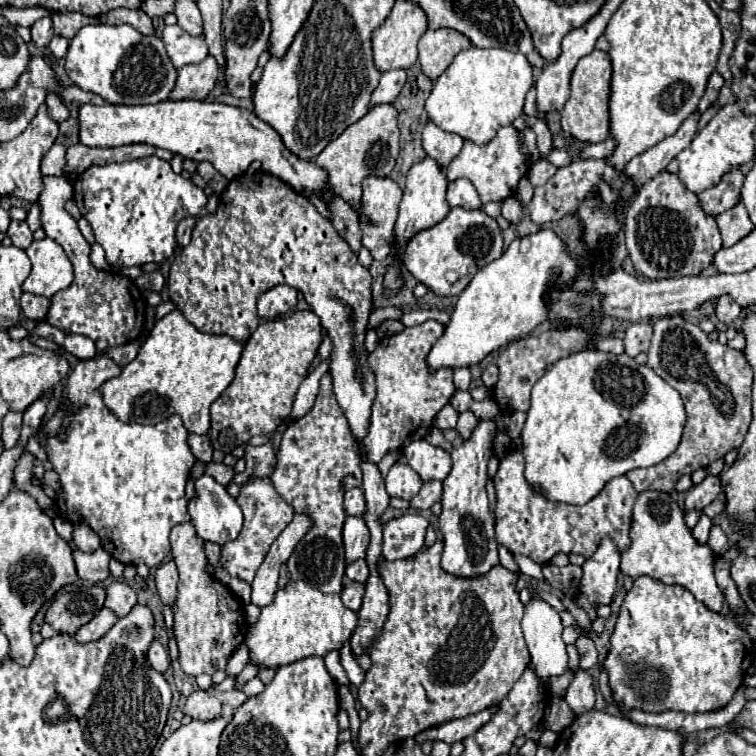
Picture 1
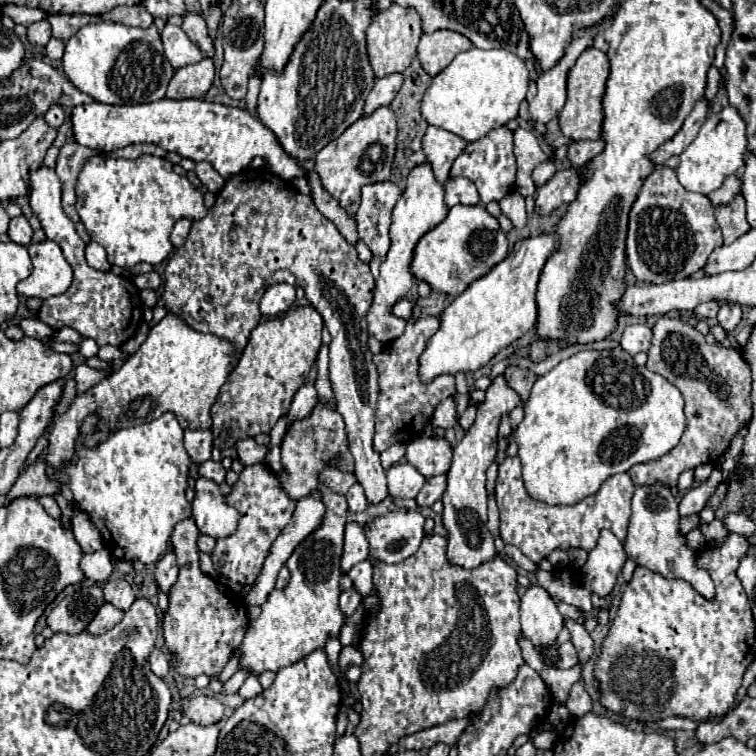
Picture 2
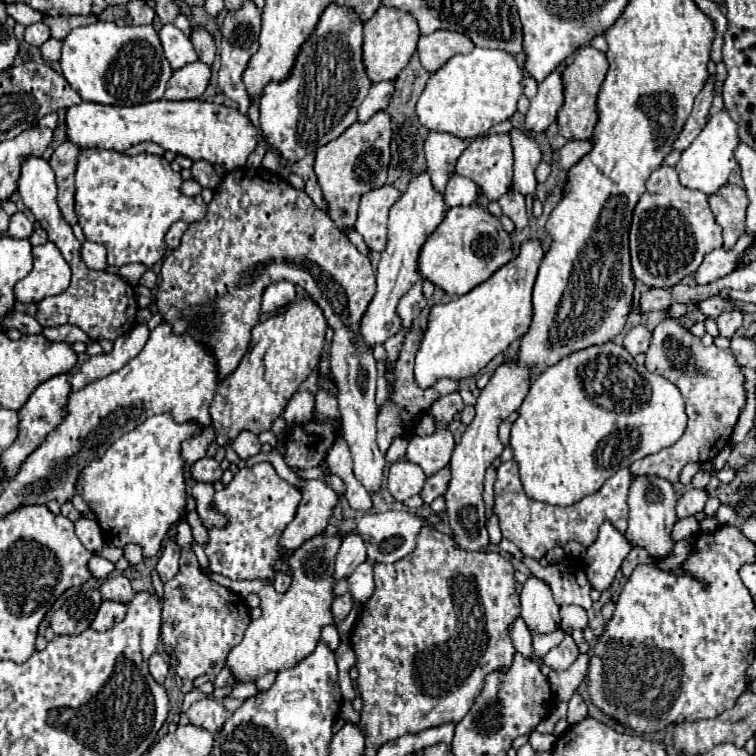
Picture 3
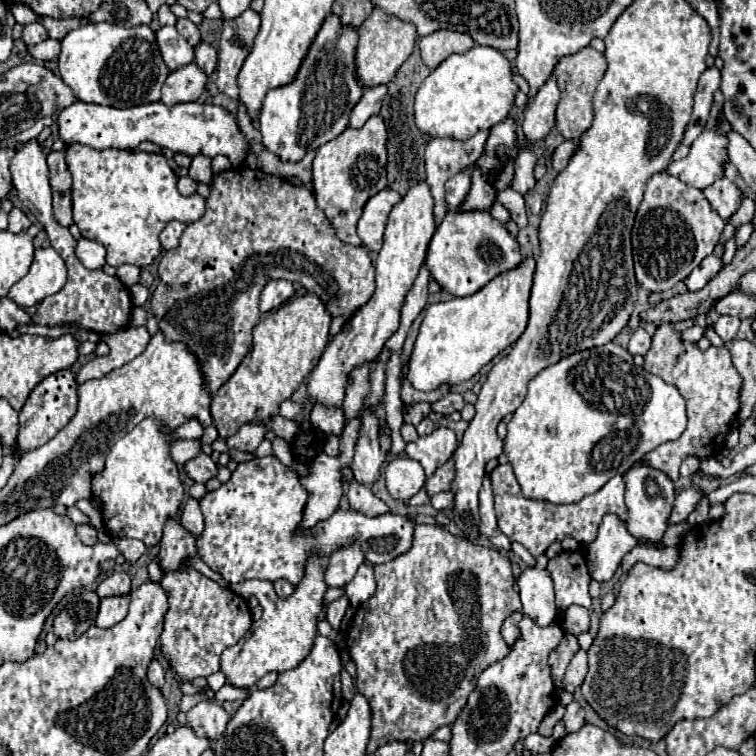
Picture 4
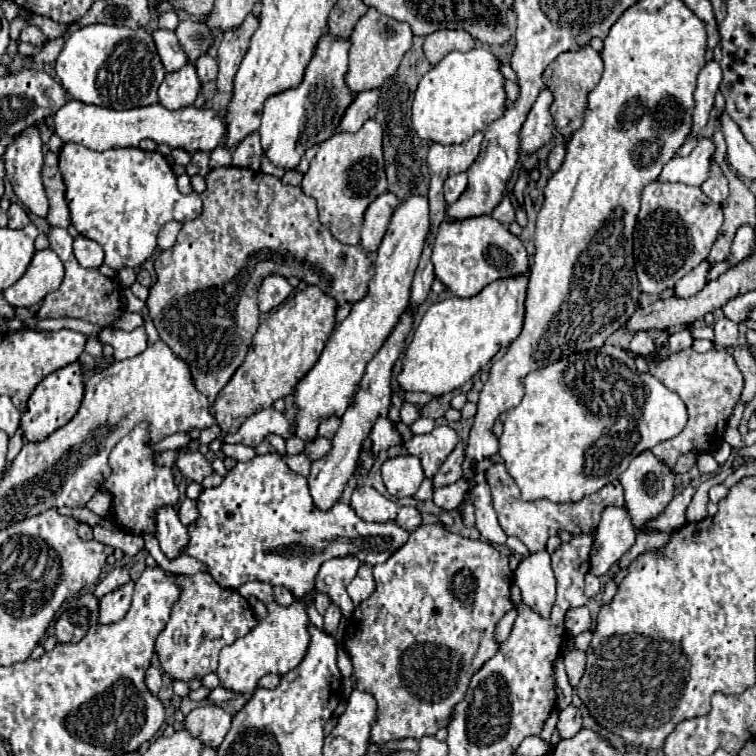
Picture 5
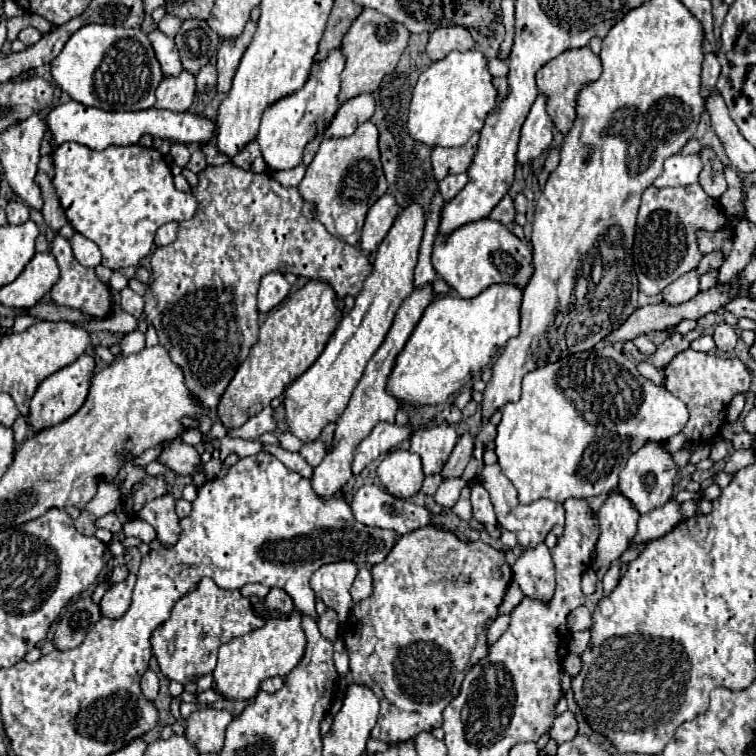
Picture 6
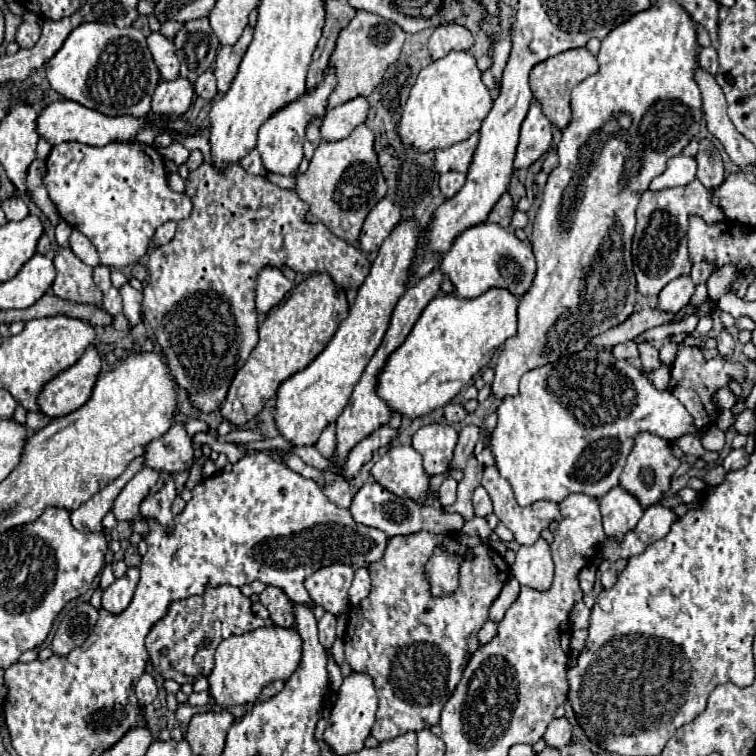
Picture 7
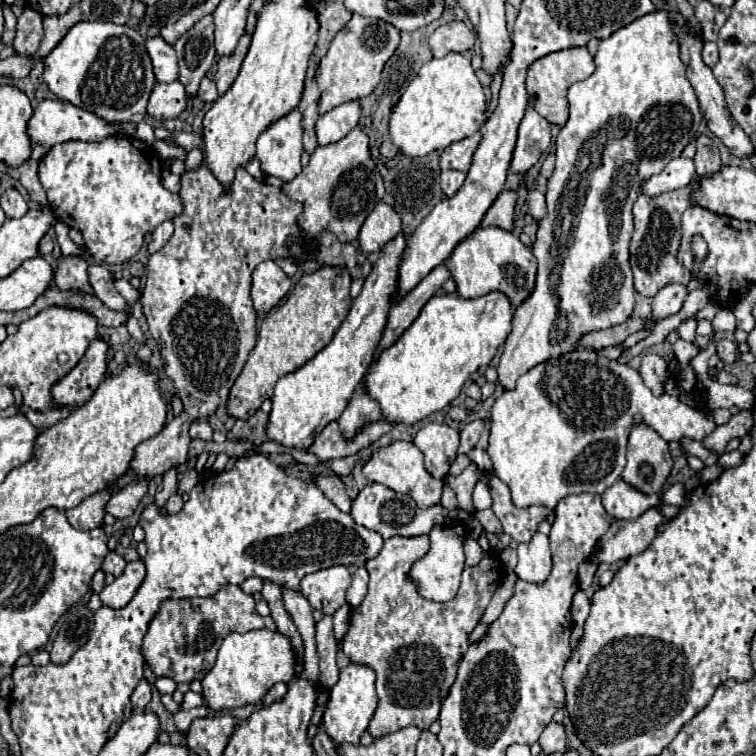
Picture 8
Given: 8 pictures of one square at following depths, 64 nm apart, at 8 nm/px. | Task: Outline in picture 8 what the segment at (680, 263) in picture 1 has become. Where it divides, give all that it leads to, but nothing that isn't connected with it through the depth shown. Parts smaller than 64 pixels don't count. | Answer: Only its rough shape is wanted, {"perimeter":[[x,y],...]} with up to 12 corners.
{"perimeter":[[688,188],[634,202],[634,288],[654,296],[690,272],[676,262]]}

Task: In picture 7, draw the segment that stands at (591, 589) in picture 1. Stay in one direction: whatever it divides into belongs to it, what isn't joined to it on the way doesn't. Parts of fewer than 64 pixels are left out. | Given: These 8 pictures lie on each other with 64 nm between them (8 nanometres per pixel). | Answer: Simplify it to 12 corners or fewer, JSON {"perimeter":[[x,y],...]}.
{"perimeter":[[620,484],[600,498],[606,536],[618,540],[644,514]]}

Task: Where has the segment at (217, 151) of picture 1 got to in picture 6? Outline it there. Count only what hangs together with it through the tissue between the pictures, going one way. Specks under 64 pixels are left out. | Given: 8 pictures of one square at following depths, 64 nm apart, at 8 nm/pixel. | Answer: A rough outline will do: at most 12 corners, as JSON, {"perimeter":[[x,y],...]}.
{"perimeter":[[74,100],[54,106],[56,144],[92,150],[138,144],[144,134],[206,144],[212,120],[158,108],[104,112]]}

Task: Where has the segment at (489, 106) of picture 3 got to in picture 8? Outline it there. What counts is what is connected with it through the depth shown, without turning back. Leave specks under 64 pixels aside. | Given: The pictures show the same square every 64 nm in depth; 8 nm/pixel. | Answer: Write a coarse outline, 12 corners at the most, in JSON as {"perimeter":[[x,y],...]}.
{"perimeter":[[470,58],[426,62],[390,112],[422,158],[472,136],[486,98]]}

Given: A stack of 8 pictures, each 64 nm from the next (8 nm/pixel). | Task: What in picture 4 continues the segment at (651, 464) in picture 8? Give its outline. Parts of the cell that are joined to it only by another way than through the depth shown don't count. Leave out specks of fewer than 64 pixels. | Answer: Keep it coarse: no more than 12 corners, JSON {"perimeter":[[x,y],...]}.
{"perimeter":[[632,464],[624,474],[628,532],[658,542],[676,496],[668,474]]}

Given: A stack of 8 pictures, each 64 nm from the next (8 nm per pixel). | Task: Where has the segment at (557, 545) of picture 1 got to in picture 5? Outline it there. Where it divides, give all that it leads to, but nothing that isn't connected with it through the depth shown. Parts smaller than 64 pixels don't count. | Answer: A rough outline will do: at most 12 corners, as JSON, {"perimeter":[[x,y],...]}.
{"perimeter":[[502,464],[486,470],[498,522],[530,552],[558,530],[598,526],[624,504],[618,480],[576,504],[524,502]]}

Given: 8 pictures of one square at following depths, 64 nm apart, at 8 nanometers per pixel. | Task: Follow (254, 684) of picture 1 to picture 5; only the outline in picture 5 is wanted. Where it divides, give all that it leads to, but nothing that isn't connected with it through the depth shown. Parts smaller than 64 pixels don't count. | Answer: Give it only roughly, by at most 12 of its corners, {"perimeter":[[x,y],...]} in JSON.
{"perimeter":[[222,686],[210,690],[208,700],[220,704],[236,696]]}

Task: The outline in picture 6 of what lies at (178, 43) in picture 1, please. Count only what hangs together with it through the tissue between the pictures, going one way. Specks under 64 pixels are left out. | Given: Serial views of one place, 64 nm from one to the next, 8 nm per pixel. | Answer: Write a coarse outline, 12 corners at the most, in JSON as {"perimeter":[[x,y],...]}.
{"perimeter":[[150,32],[154,54],[164,76],[182,72],[174,38]]}

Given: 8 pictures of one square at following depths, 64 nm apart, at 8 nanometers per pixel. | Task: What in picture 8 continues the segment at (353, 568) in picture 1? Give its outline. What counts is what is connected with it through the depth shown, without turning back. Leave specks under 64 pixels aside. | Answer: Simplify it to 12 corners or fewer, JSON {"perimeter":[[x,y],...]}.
{"perimeter":[[368,570],[354,572],[346,592],[348,604],[356,606],[368,592]]}

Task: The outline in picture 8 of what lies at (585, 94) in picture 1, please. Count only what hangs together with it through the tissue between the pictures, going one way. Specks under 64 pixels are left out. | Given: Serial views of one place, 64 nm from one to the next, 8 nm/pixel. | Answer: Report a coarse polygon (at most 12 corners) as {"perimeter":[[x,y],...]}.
{"perimeter":[[586,48],[534,60],[526,90],[548,122],[568,120],[566,90],[594,72]]}

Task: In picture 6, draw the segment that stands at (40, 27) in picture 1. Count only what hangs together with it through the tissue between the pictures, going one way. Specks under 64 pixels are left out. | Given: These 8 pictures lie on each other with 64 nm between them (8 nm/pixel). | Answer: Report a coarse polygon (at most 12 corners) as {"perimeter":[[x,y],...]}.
{"perimeter":[[34,26],[20,30],[24,46],[34,46],[42,34]]}

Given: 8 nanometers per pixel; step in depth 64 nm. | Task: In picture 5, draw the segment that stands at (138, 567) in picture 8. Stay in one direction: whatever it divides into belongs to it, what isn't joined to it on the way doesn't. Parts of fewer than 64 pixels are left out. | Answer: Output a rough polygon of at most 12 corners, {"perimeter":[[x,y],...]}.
{"perimeter":[[134,582],[100,598],[100,622],[126,616]]}

